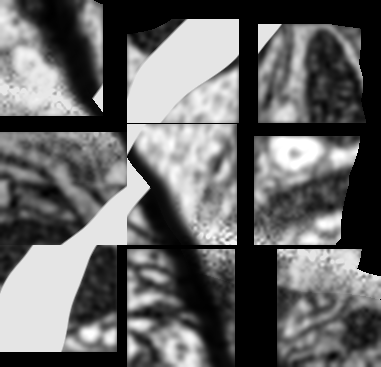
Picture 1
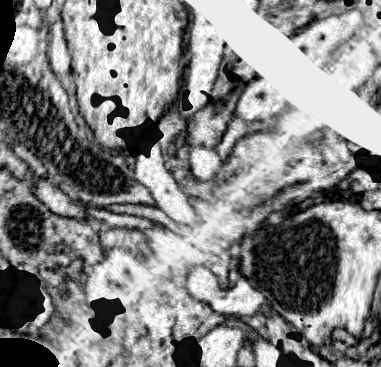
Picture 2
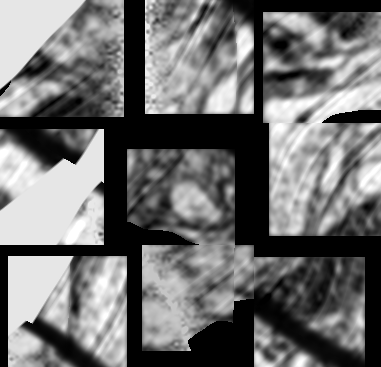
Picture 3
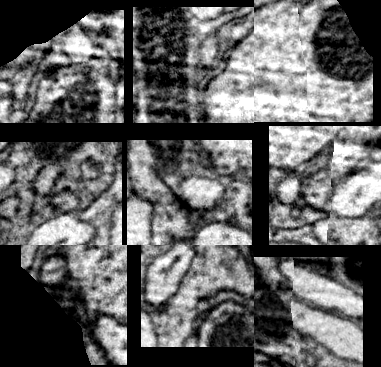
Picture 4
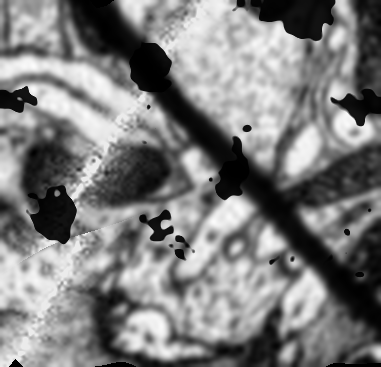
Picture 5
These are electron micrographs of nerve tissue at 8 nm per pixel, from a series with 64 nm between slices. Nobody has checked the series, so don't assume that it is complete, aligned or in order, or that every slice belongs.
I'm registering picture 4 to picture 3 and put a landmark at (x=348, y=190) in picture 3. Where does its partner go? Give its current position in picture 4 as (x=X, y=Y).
(x=207, y=27)

